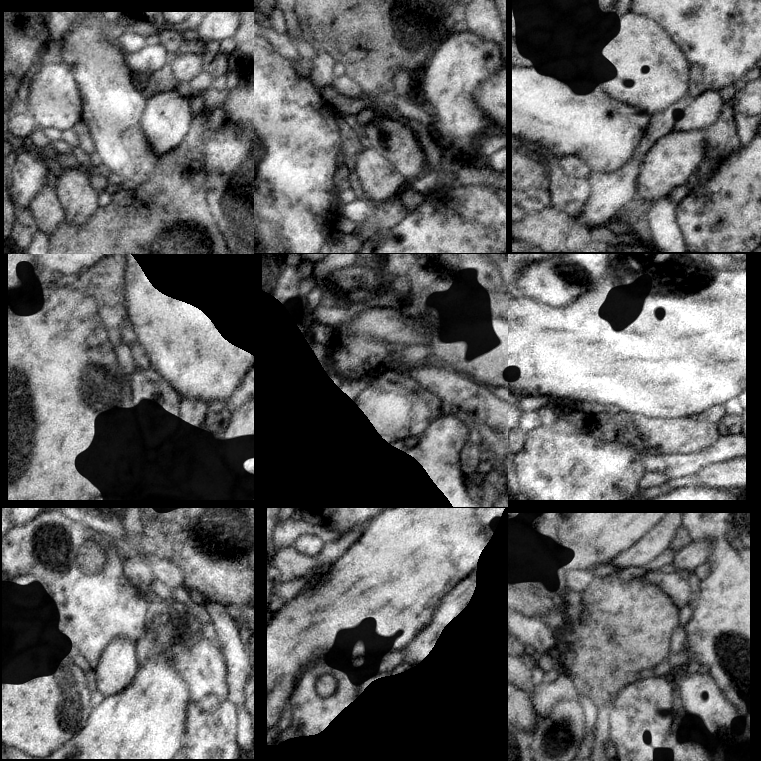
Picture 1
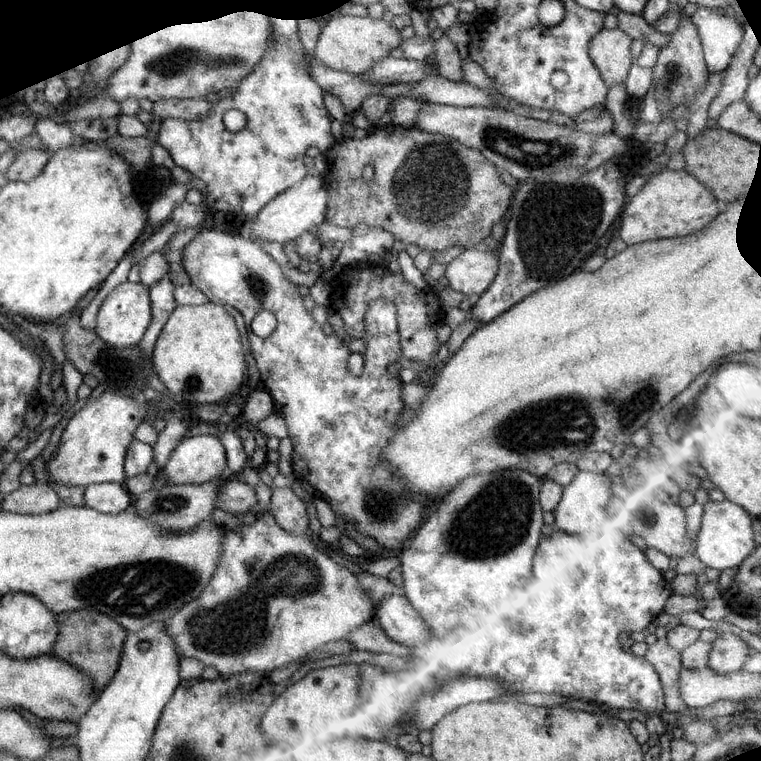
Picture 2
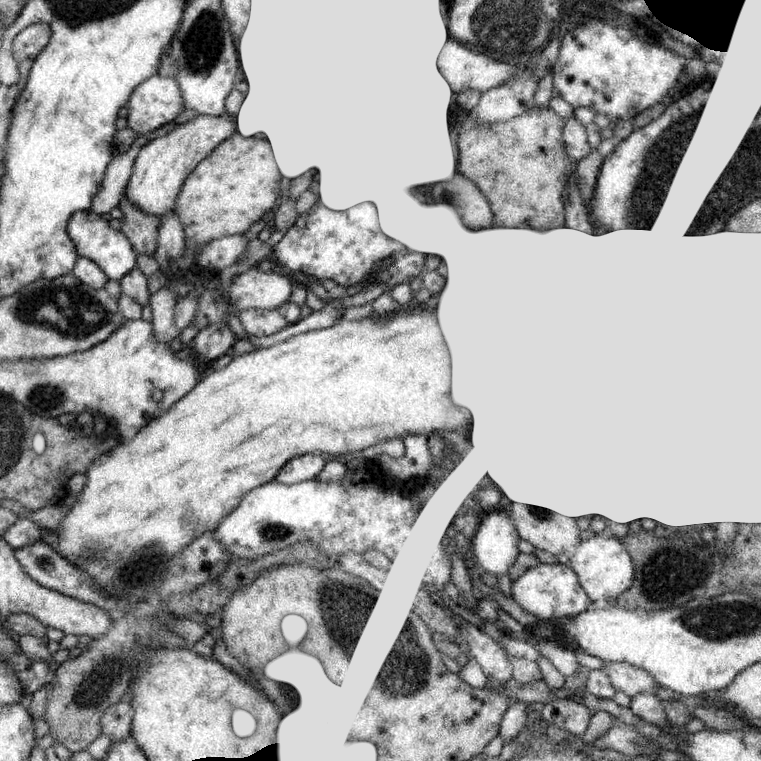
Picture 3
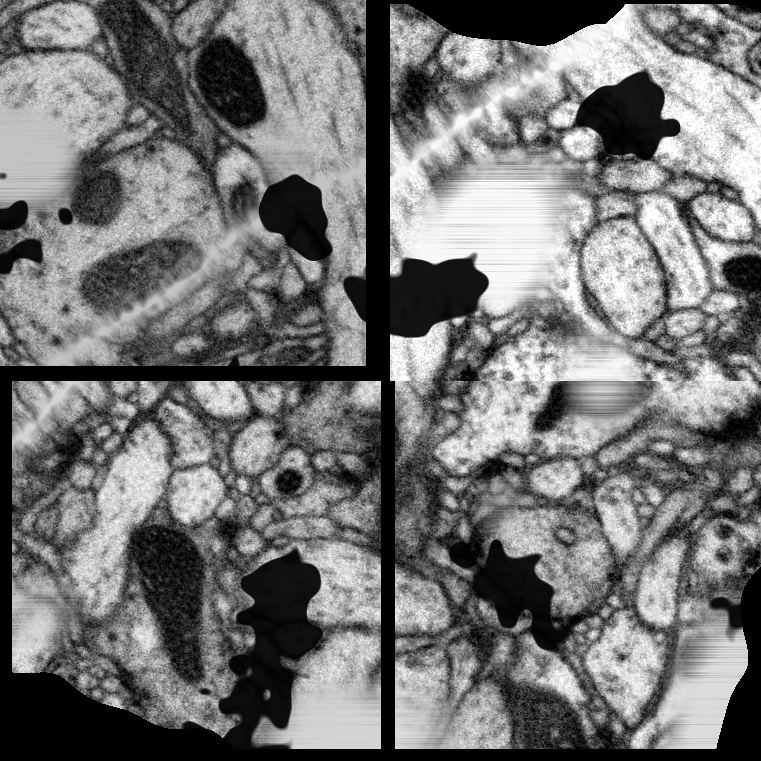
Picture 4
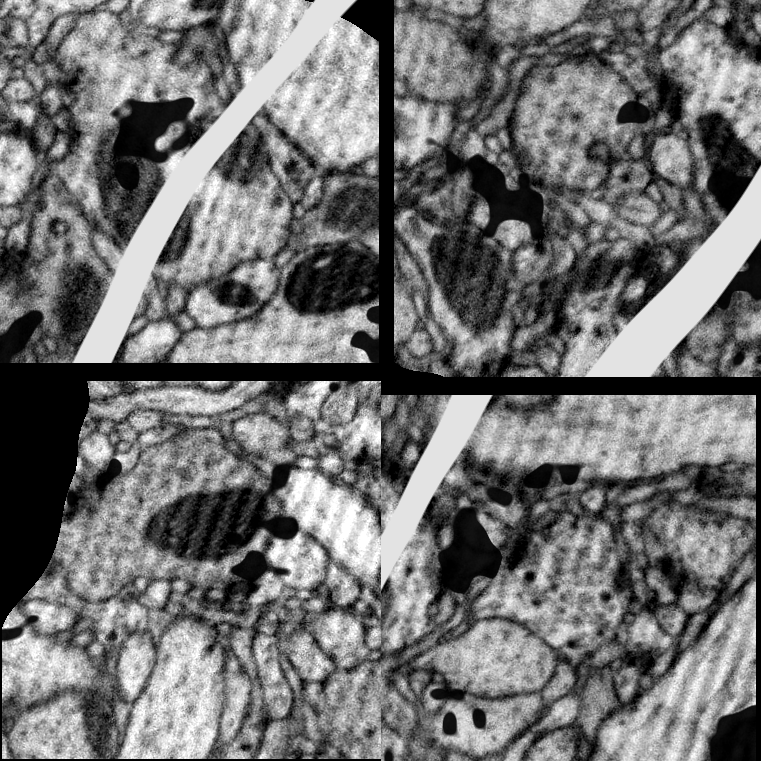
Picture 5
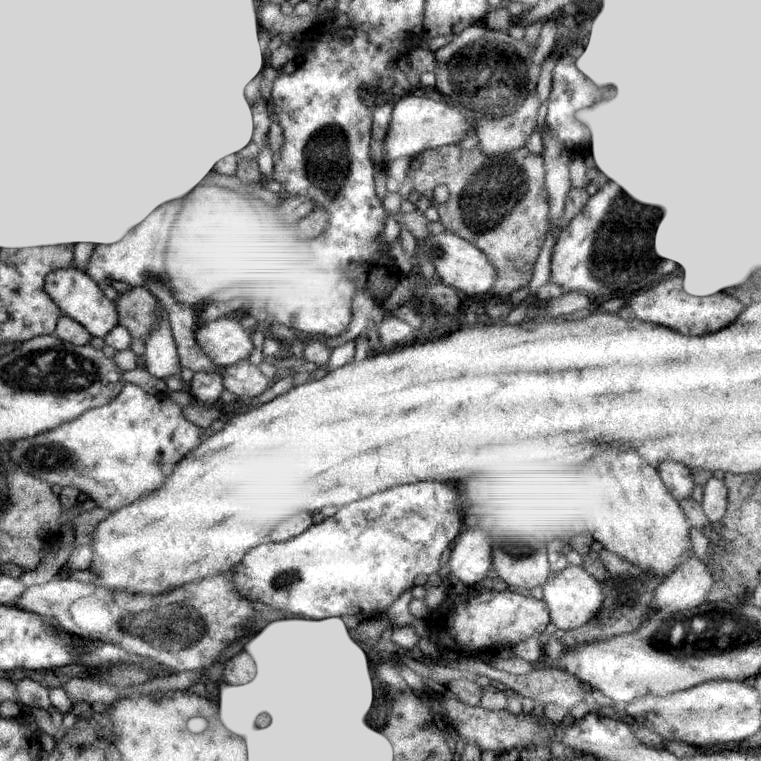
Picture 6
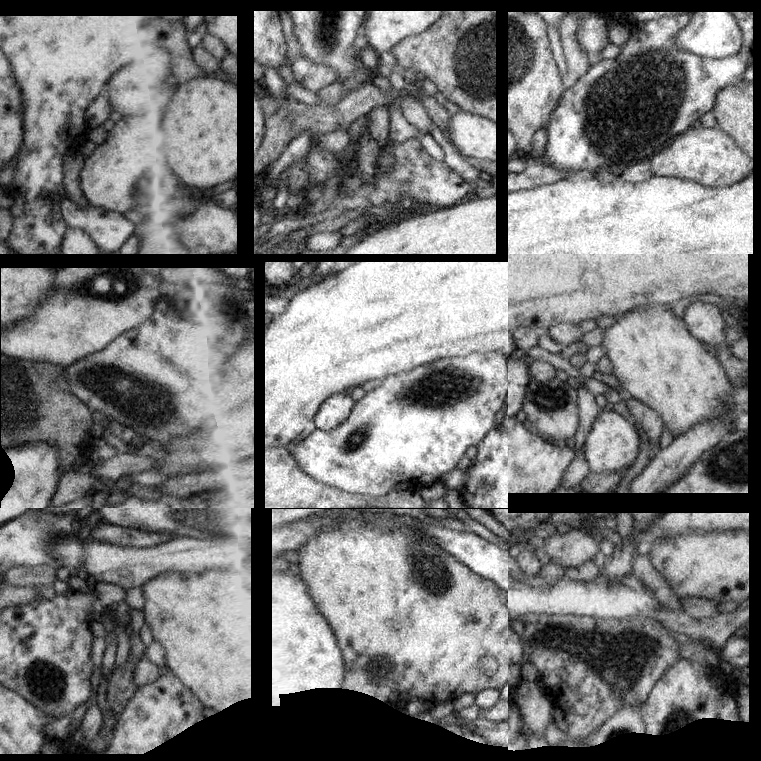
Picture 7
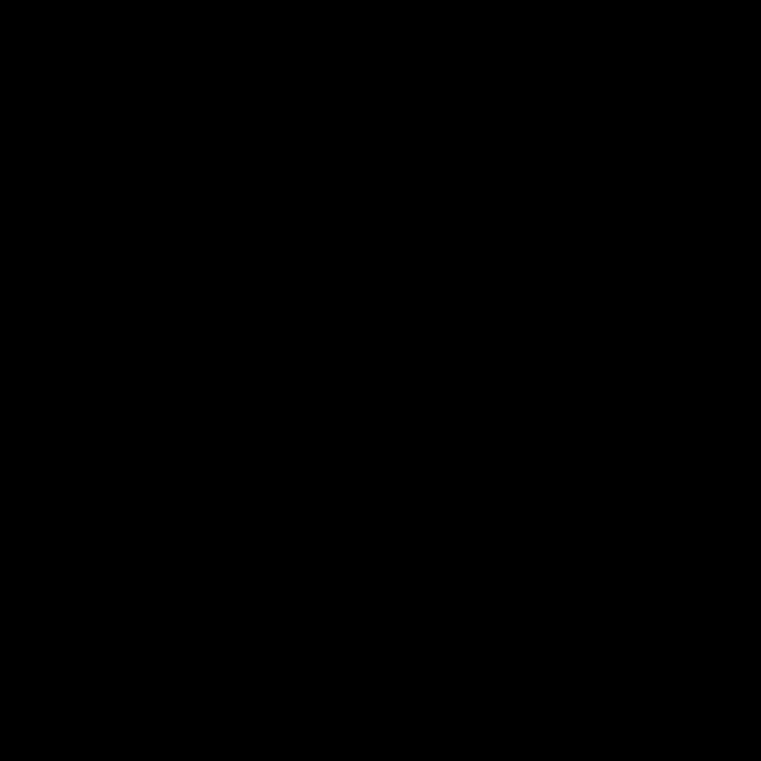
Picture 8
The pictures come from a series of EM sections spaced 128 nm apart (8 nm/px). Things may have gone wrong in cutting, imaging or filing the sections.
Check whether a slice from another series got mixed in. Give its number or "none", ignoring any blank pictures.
none

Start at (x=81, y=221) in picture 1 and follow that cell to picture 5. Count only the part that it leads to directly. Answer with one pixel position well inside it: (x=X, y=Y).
(x=339, y=633)

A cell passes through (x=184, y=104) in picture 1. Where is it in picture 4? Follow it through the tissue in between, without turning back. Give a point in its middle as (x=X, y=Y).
(x=219, y=394)

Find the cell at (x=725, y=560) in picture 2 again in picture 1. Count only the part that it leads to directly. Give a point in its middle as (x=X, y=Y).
(x=53, y=99)

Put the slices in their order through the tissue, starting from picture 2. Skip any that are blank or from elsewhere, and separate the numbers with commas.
2, 7, 6, 3, 4, 5, 1

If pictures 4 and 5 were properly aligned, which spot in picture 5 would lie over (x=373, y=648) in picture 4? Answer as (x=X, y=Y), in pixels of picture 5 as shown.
(x=118, y=717)

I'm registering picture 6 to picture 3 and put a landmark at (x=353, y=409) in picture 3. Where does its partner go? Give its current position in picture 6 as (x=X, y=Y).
(x=342, y=462)

